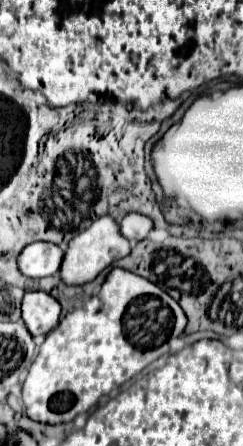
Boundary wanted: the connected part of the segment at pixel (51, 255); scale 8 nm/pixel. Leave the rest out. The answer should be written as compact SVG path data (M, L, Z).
M32 242L18 254L18 268L28 278L52 276L60 268L60 258L64 250L48 242Z

